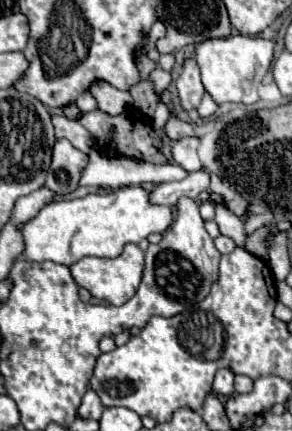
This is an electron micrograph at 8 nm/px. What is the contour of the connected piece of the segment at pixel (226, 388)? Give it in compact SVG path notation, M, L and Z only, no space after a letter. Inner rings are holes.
M228 367L216 371L214 387L212 389L214 389L216 395L224 395L224 397L232 395L232 391L234 391L234 371L228 369Z

